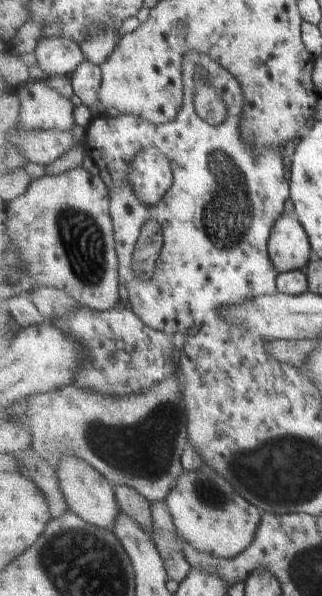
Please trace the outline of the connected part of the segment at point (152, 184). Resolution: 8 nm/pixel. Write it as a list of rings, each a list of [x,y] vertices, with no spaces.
[[[145,148],[129,164],[128,182],[143,204],[155,206],[165,198],[174,182],[169,158],[159,148]]]

